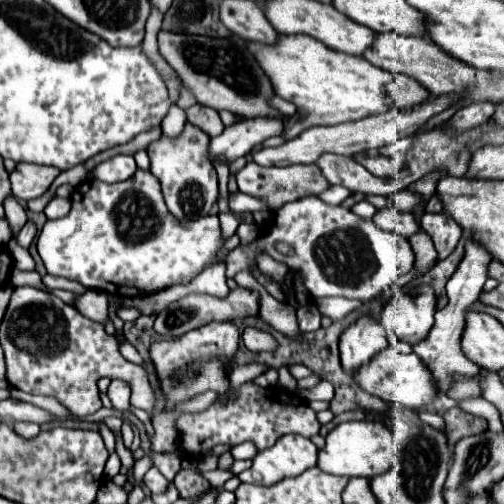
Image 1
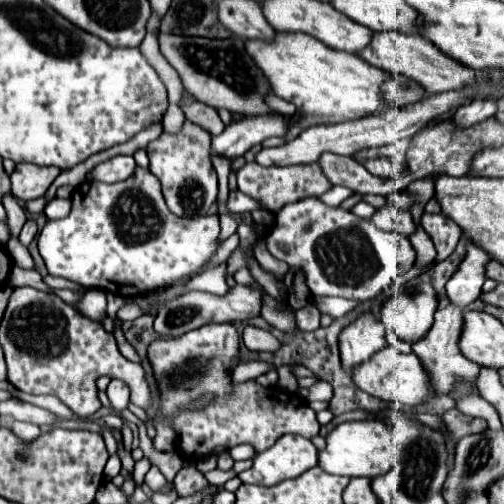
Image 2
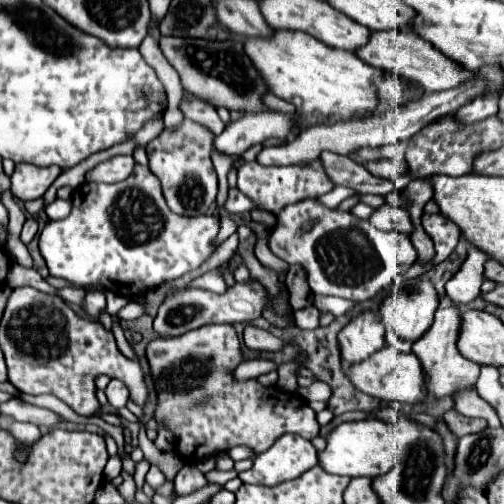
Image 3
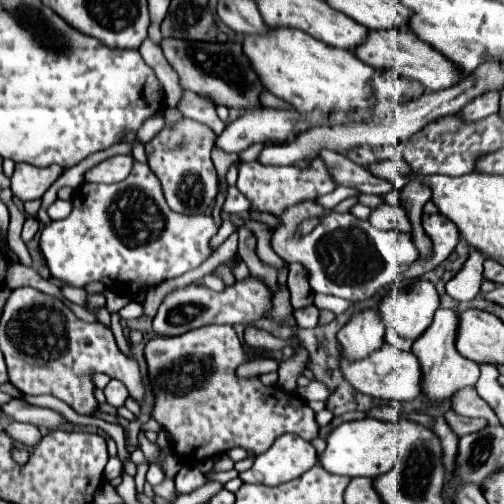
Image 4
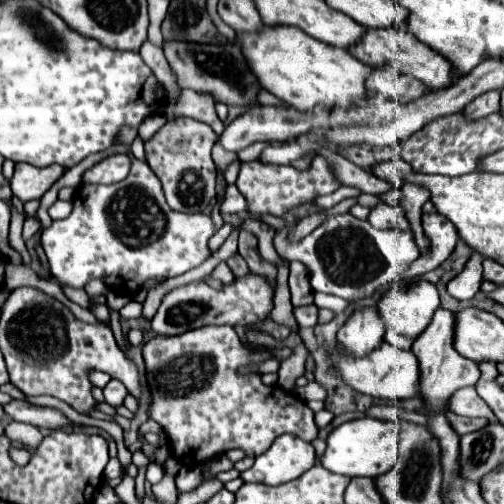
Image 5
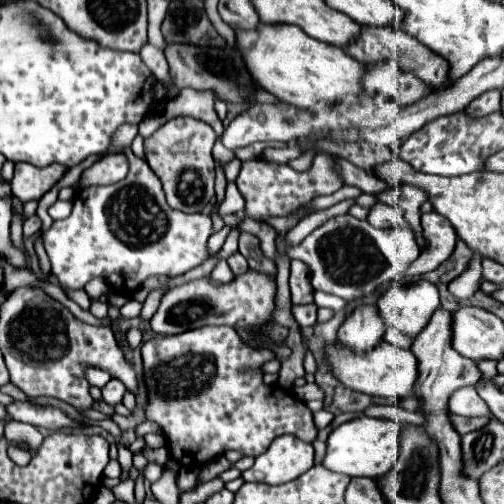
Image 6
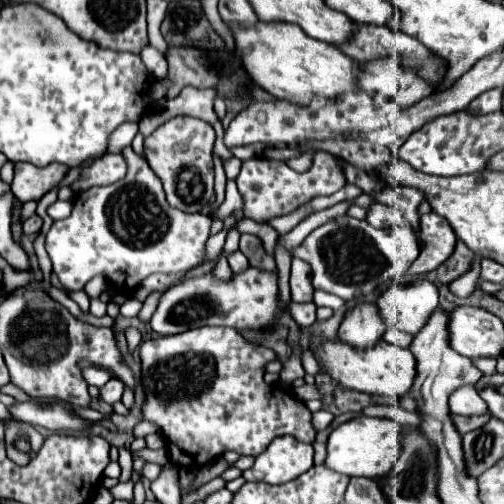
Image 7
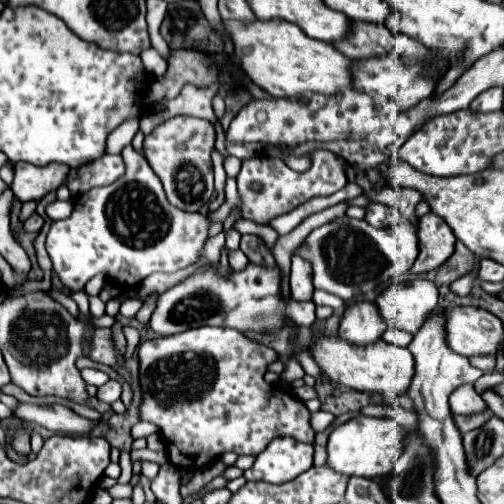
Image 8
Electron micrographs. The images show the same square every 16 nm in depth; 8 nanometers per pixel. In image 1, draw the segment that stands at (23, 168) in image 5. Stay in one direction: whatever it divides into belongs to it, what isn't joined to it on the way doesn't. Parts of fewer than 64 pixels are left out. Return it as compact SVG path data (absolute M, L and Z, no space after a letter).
M18 164L18 168L10 174L12 194L20 200L32 200L42 196L54 178L60 174L54 166L38 166L38 164Z

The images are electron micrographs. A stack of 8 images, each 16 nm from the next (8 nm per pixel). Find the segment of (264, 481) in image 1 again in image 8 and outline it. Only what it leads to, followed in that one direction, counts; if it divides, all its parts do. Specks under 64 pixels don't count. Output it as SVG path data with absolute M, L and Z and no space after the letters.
M276 438L256 456L250 470L244 472L246 480L262 480L270 484L290 482L312 466L314 446L290 438Z

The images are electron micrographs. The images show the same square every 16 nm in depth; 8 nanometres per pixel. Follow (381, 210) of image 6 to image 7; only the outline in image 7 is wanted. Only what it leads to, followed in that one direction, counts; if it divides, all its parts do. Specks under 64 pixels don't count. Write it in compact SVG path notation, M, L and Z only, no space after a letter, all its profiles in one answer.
M370 204L368 206L368 214L366 214L366 222L372 224L374 228L390 228L390 226L398 226L404 222L400 210L388 206L388 204Z

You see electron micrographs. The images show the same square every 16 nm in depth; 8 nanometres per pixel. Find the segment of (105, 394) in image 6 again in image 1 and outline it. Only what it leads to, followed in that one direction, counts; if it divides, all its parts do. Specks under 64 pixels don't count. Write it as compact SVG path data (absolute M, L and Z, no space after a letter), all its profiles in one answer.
M112 380L108 386L108 398L112 402L112 406L118 412L124 412L130 408L130 388L128 384L124 384L124 380Z

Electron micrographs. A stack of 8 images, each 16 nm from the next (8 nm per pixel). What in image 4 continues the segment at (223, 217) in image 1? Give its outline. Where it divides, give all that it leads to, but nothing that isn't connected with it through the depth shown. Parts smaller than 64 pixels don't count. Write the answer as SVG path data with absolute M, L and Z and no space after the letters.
M224 220L224 222L222 222L222 226L220 226L220 230L216 232L216 236L210 240L210 248L212 248L212 250L216 250L216 248L218 248L218 246L220 246L220 244L222 244L222 242L224 242L224 240L234 232L234 230L236 230L236 226L234 226L232 222Z

